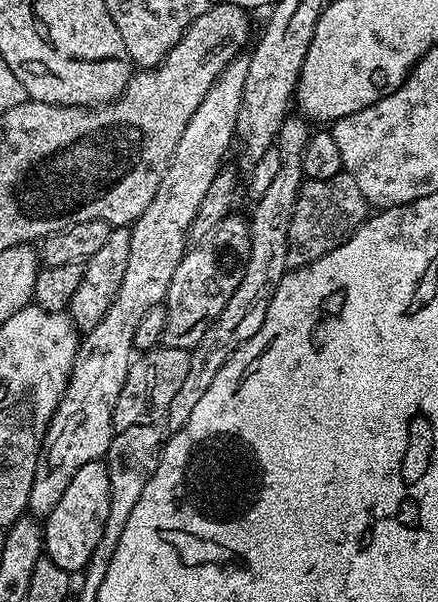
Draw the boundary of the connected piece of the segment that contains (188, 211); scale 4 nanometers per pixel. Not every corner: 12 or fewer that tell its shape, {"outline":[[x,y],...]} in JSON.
{"outline":[[250,57],[220,71],[133,222],[124,283],[81,338],[27,510],[101,461],[140,319],[163,304],[235,144]]}

